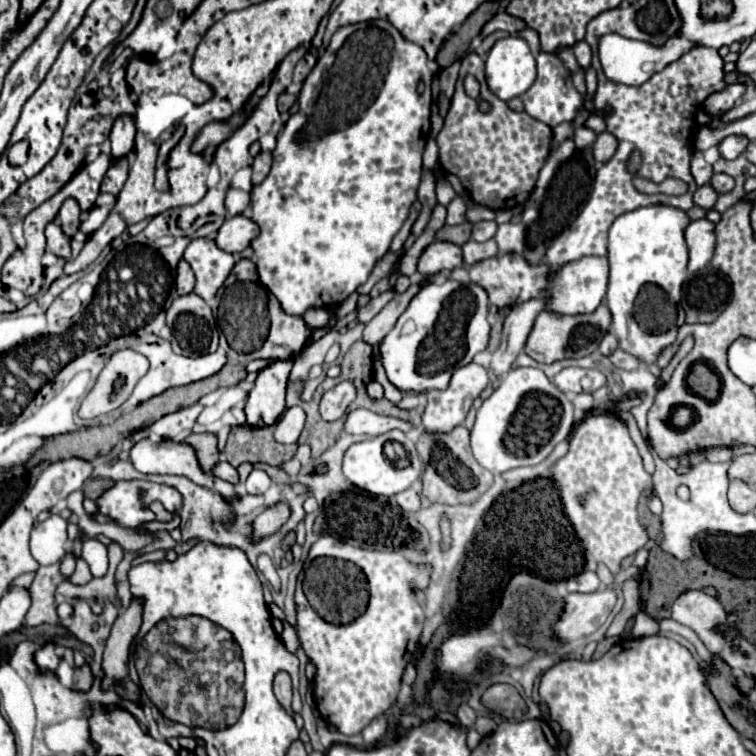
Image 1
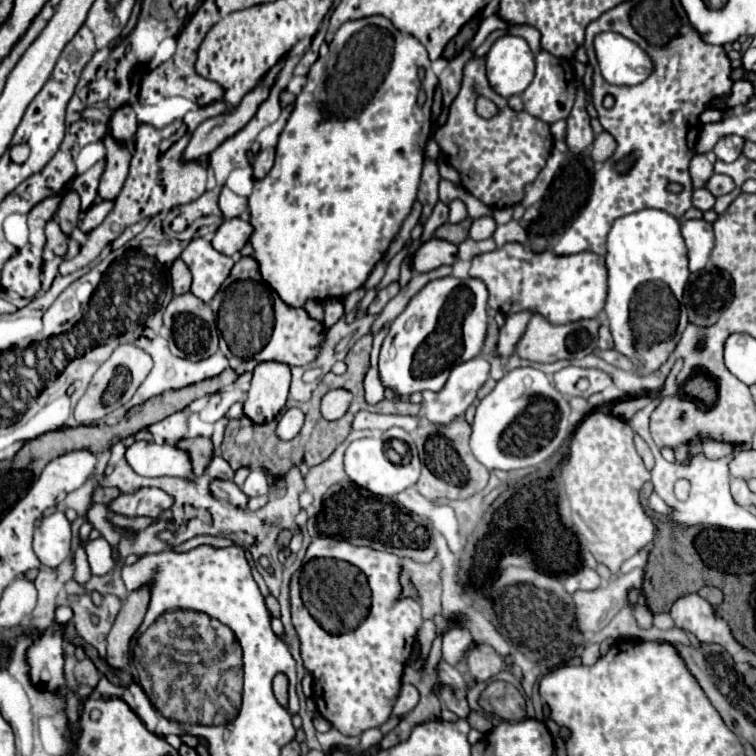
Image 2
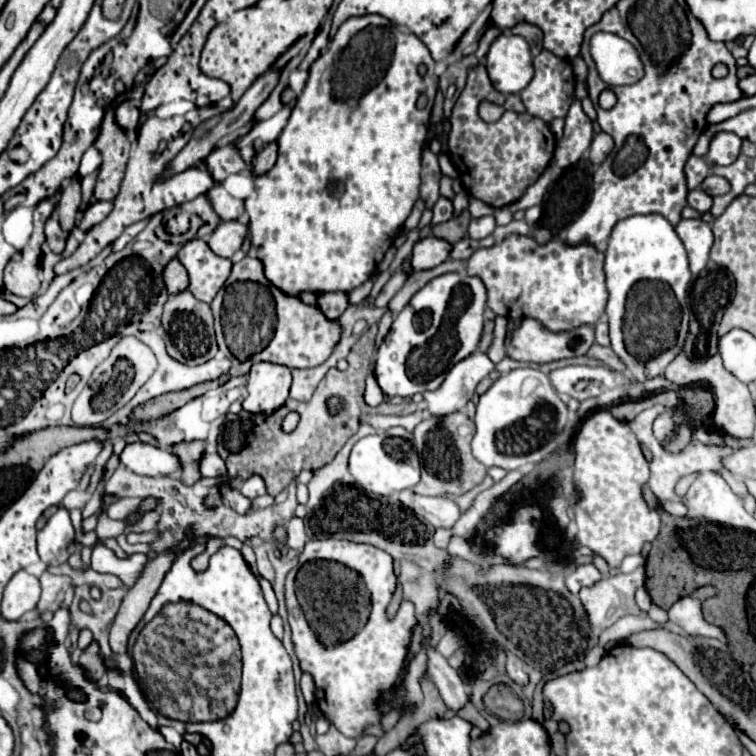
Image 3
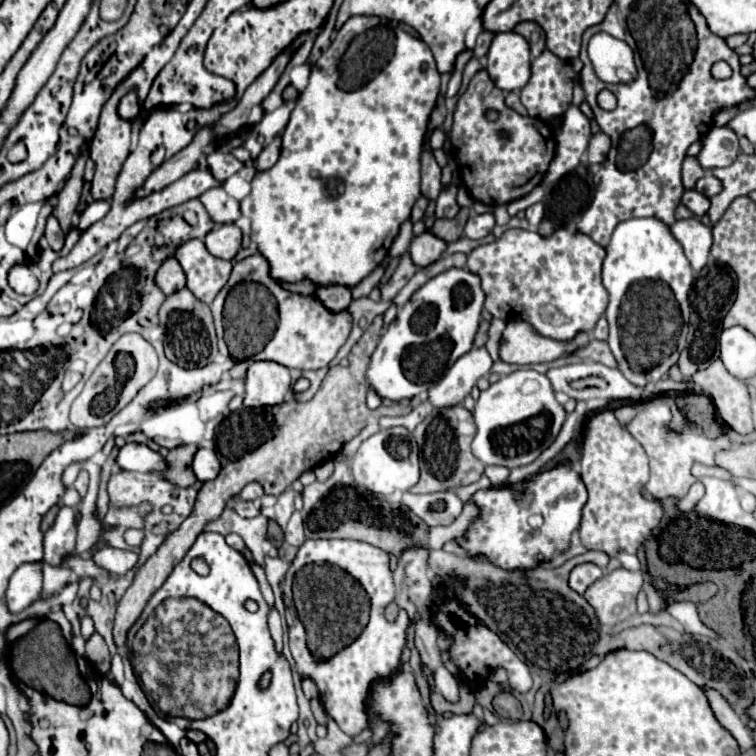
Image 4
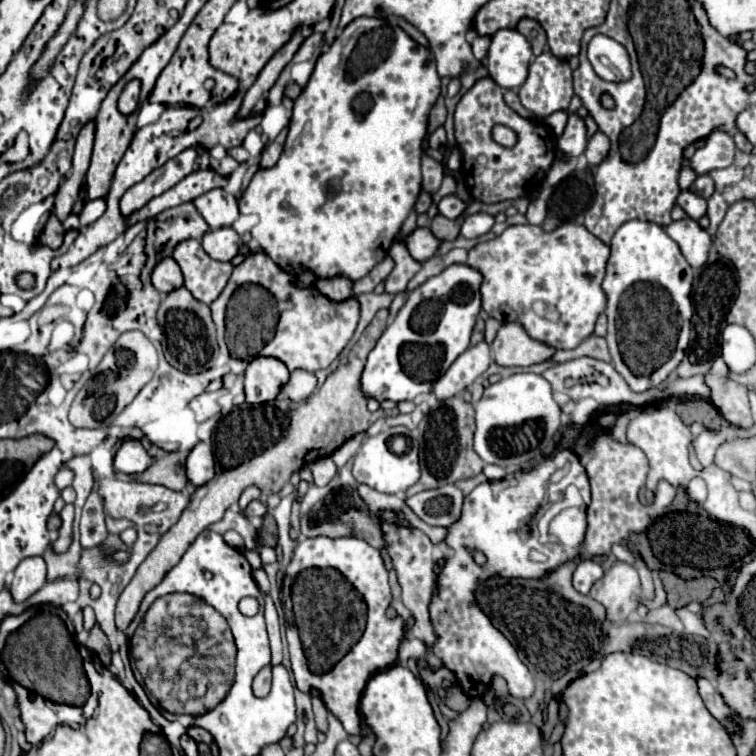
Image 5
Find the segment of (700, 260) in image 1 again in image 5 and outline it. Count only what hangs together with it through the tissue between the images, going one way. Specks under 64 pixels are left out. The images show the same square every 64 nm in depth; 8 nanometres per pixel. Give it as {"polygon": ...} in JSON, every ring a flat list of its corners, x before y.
{"polygon":[[684,218,666,226,666,234,680,246,684,258,692,268,704,268,710,252,710,234,692,218]]}

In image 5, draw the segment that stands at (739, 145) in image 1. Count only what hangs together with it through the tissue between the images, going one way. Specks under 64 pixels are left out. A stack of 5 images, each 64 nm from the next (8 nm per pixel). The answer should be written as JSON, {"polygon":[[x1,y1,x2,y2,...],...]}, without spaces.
{"polygon":[[714,130,702,148,696,150,696,154,690,158,692,168,698,174,708,174,716,168,726,168,734,162,736,154,736,144,730,132,724,130]]}

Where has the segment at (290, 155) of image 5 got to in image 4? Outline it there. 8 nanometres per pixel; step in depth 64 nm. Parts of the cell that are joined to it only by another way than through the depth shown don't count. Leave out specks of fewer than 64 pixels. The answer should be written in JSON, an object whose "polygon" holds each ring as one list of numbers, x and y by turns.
{"polygon":[[354,16,348,20,348,24,344,24,338,30,330,48,326,52,322,52,322,56,312,66,310,82,296,100,290,122,282,134,282,152,280,152,278,162,270,170,258,172,254,176,252,192,240,202,242,214,250,216,250,220,252,220,250,238,256,242,258,252,268,260,270,276,276,282,284,284,284,282,310,280,316,286,340,284,346,288,354,288,376,266,380,266,380,262,388,254,392,240,396,238,402,222,410,218,410,210,412,210,414,202,420,198,420,152,422,152,422,144,424,144,424,136,426,136,428,116,436,104,438,92,440,92,440,74,436,70,436,62,434,62,430,48,422,40,414,38,412,34,406,34,400,28,396,30,396,28,386,26,386,20,380,20,376,16]]}

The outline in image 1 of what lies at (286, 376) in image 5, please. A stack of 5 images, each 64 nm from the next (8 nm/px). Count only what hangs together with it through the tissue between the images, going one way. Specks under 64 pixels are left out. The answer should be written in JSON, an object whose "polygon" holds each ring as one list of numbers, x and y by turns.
{"polygon":[[294,358,278,360,264,368,246,402,246,423,252,428,272,426,284,412,286,382]]}

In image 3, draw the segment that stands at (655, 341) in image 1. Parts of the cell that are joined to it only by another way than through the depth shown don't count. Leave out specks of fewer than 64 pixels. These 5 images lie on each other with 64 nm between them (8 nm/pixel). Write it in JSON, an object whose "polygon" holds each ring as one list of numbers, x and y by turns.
{"polygon":[[634,214,624,220,618,220,606,250,606,288,608,288,608,322,610,322,610,340,612,350,624,360,628,366,628,374,644,382,648,378,660,376,664,368,676,358,680,352,686,332,688,332,688,308,686,308,686,288,690,282,690,268,682,240,678,238,674,226,660,214]]}

